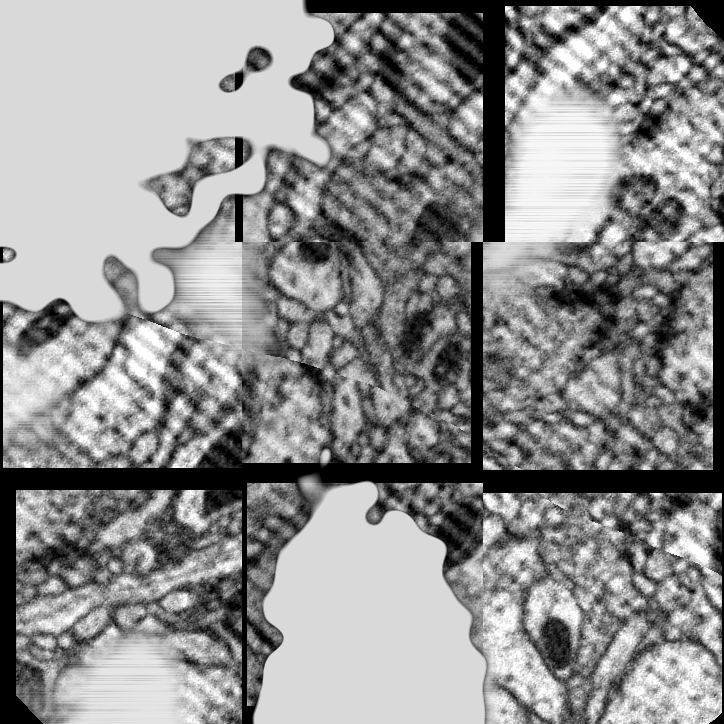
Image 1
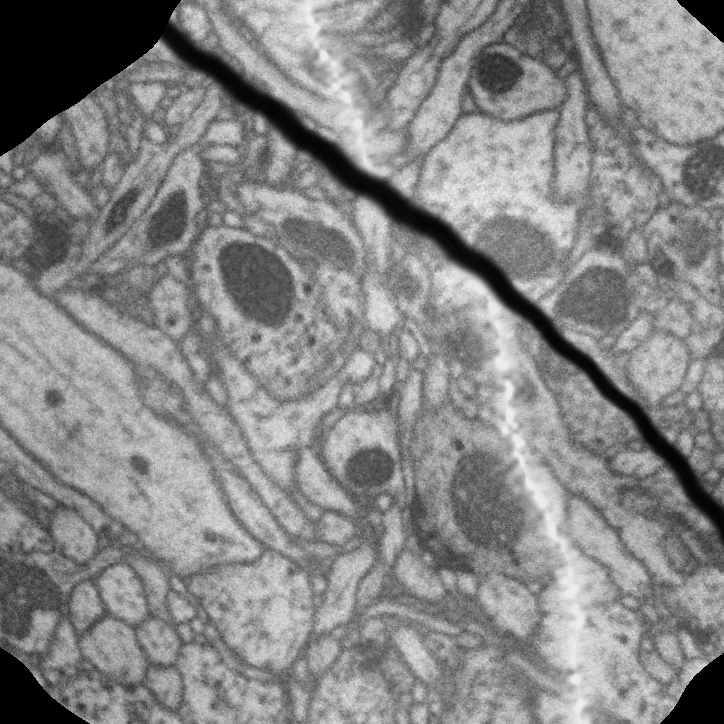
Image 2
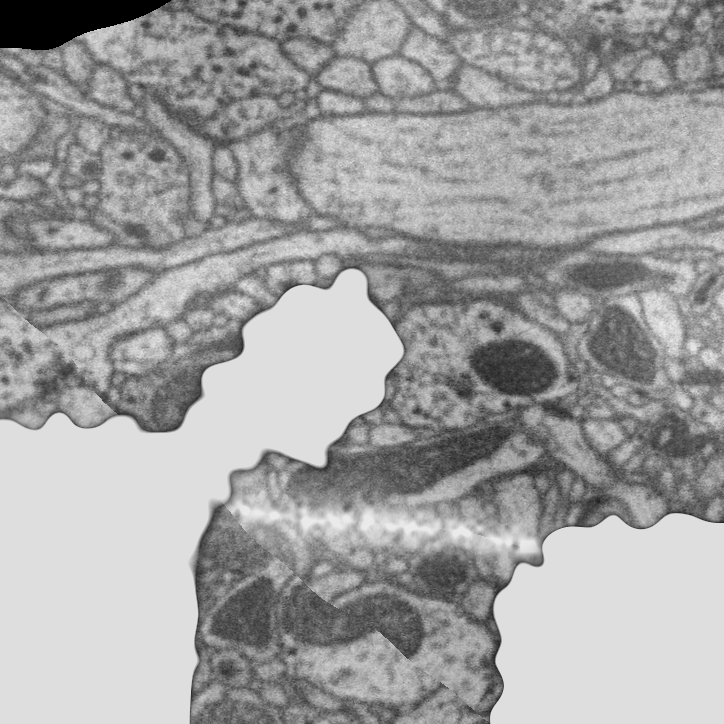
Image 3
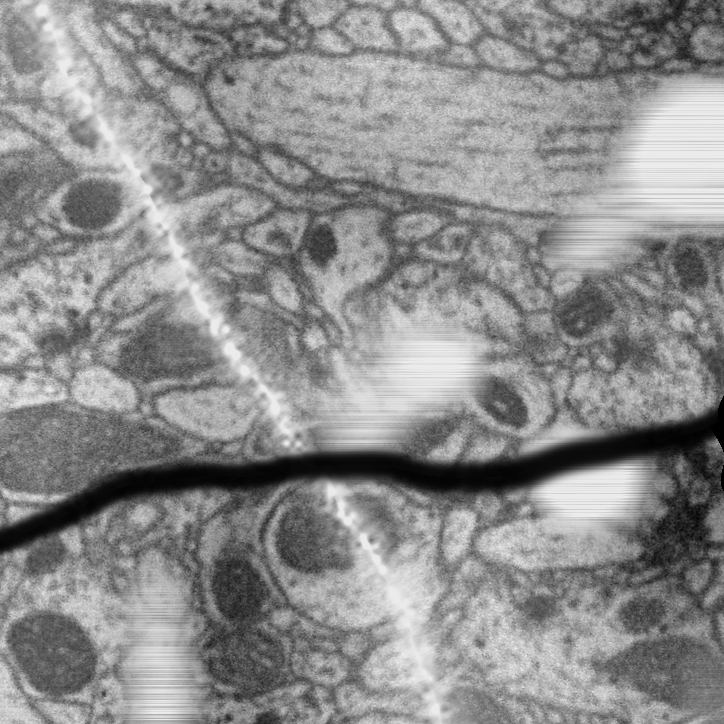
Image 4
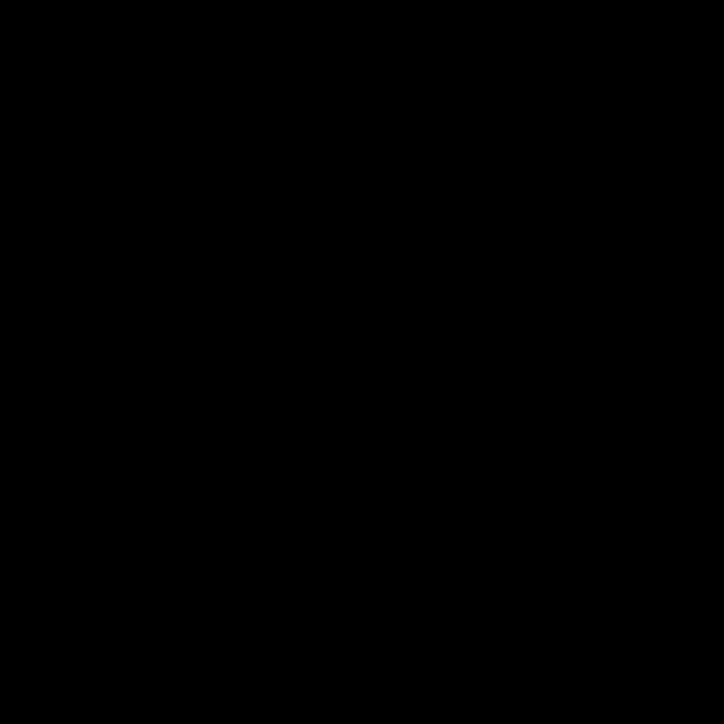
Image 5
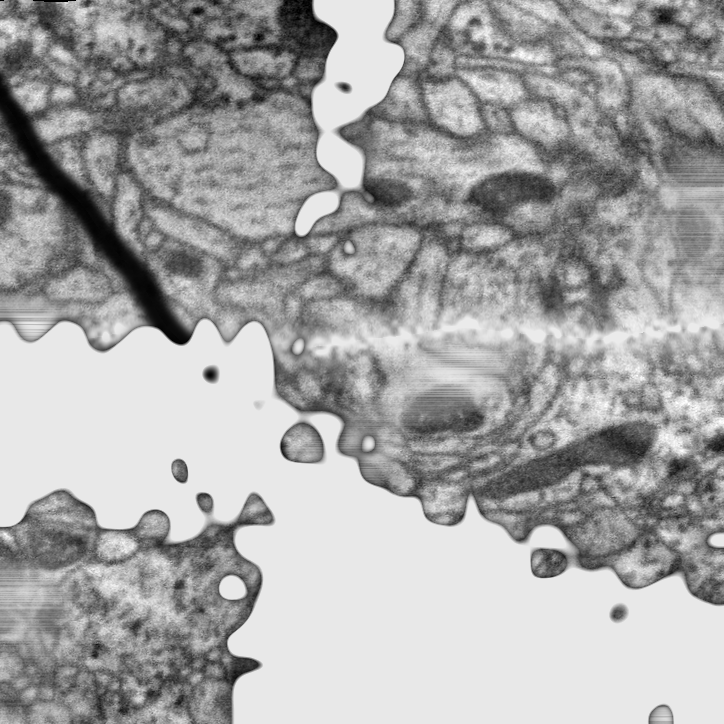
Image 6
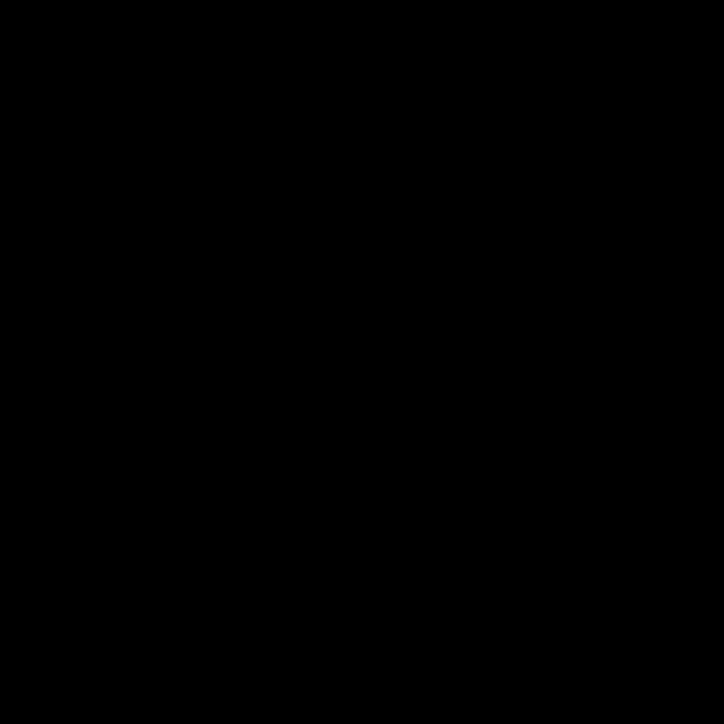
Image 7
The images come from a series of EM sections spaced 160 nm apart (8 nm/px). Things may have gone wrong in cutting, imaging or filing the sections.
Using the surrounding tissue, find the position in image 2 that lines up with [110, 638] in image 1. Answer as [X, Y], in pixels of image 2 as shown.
[119, 115]

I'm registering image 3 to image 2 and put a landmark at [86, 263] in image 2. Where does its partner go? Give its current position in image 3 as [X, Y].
[652, 270]

